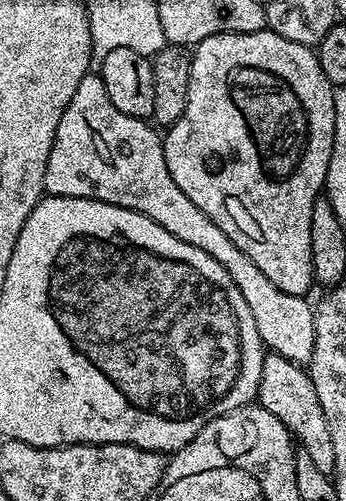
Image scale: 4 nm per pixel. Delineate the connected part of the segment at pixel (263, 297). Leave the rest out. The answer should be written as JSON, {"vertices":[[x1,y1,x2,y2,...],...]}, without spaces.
{"vertices":[[97,73,81,77,81,85,73,92,61,121,57,121,57,133,49,161,45,169,43,189,47,195,77,197,78,199,100,199,109,205,118,205,149,217,161,229,173,233,185,245,193,245,209,257,213,257,233,277,237,289,245,297,249,309,255,315,255,324,264,344,276,352,283,353,287,347,287,327,310,332,315,325,312,304,302,295,290,295,279,291,181,189,165,165,163,140,160,132,150,122,129,117,109,101,105,93,103,78]]}

